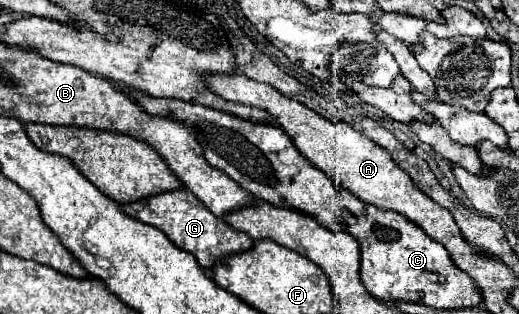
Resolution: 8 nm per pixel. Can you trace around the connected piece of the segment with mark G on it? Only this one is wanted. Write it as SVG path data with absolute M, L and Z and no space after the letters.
M187 189L165 191L159 195L147 197L143 201L125 203L121 205L121 211L145 225L153 225L161 229L179 249L195 255L195 259L203 269L211 269L211 265L221 257L225 257L227 253L245 251L253 245L253 239L247 233L231 229L221 217L215 217L209 209L205 209L205 205L197 197L193 197L193 193L189 193Z

